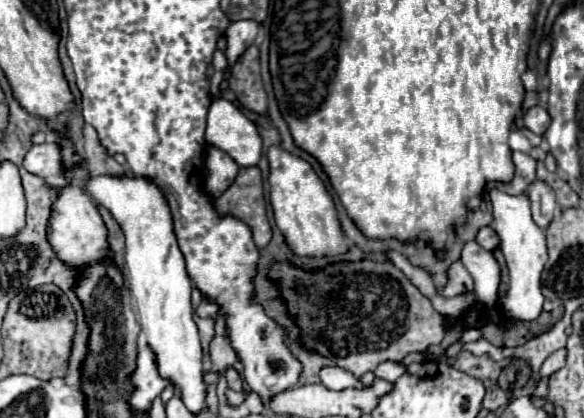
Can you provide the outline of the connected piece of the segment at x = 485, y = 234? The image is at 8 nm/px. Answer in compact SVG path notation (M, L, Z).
M486 226L486 228L482 228L482 230L478 232L476 242L478 242L484 250L496 250L496 248L500 246L500 238L498 238L498 234L496 234L490 226Z

